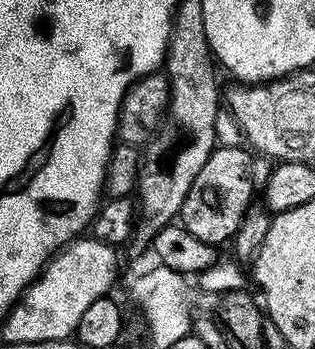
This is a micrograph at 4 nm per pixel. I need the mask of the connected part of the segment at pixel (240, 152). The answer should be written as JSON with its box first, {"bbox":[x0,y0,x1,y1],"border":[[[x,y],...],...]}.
{"bbox":[178,145,253,244],"border":[[[217,145],[210,160],[202,164],[202,172],[198,172],[194,184],[190,184],[190,192],[186,192],[186,200],[178,215],[179,225],[185,226],[190,236],[213,244],[227,243],[236,234],[236,229],[240,227],[240,221],[249,206],[253,205],[253,155],[241,146]]]}

